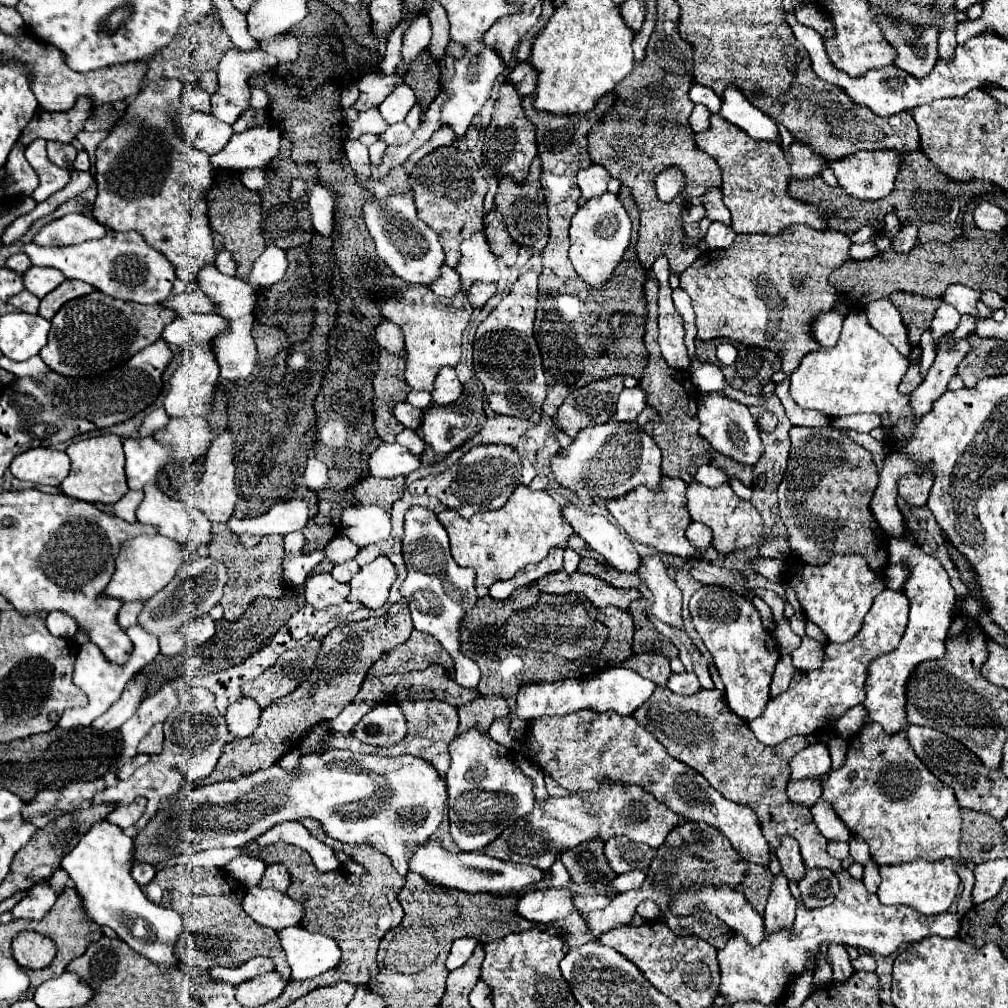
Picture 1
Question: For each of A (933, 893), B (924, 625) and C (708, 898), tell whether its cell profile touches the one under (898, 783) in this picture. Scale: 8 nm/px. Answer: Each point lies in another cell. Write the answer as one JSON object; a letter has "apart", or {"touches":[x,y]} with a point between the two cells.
{"A":{"touches":[922,859]},"B":{"touches":[884,728]},"C":"apart"}

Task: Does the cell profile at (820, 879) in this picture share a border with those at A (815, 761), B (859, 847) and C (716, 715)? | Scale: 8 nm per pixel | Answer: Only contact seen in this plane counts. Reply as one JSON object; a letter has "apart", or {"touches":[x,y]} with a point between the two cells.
{"A":"apart","B":"apart","C":{"touches":[824,867]}}

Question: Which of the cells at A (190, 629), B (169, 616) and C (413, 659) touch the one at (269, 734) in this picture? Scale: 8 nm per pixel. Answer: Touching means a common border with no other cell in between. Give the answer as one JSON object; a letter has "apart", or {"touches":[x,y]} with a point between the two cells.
{"A":"apart","B":"apart","C":{"touches":[401,643]}}

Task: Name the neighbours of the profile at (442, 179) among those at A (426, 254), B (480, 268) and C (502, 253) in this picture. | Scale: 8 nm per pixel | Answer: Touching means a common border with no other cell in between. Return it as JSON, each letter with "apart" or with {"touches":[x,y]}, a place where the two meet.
{"A":{"touches":[430,229]},"B":{"touches":[461,243]},"C":{"touches":[484,225]}}

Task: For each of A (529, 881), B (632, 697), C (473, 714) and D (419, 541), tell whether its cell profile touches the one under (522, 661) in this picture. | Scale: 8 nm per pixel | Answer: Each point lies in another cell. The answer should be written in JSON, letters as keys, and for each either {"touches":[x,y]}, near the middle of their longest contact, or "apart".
{"A":"apart","B":{"touches":[558,680]},"C":{"touches":[498,695]},"D":{"touches":[461,644]}}

